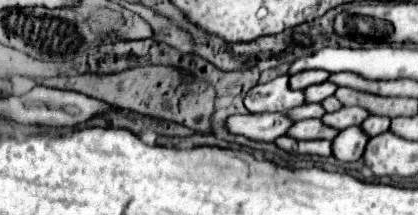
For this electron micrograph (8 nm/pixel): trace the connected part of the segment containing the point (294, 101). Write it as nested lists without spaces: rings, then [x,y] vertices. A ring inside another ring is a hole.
[[[288,76],[274,78],[266,84],[256,84],[244,98],[244,106],[254,112],[286,112],[304,104],[304,92],[290,90]]]

